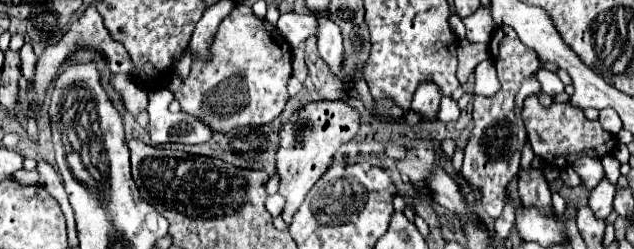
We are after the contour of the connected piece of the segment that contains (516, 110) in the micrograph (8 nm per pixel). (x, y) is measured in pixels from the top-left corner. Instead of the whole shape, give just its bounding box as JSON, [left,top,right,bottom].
[463,27,543,217]

